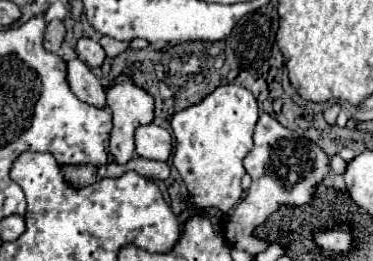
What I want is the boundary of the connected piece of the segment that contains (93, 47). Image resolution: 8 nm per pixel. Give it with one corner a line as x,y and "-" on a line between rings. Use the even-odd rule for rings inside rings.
81,38
75,46
75,52
89,64
89,68
99,70
103,60
105,60
105,50
101,48
99,42
91,40
91,38

